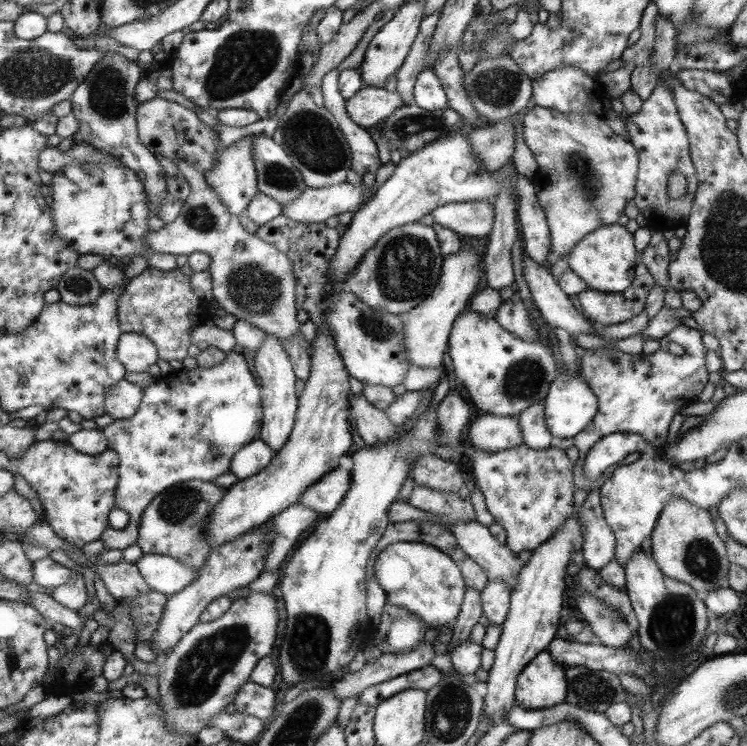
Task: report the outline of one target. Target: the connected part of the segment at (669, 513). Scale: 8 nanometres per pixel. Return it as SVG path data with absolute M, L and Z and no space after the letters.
M674 499L661 513L652 536L653 559L666 576L689 584L698 592L710 592L721 586L729 586L729 568L726 546L718 538L714 520L705 509L684 499Z

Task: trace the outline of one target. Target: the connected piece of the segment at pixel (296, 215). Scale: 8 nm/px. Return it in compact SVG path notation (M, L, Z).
M346 181L328 188L306 187L304 192L282 207L281 215L300 224L323 222L330 216L359 209L373 194L374 188L366 193L364 184L354 187Z

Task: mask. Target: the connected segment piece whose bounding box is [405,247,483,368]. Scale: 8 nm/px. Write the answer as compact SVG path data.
M460 247L457 253L444 257L441 278L433 294L424 302L408 311L408 320L405 322L405 351L406 360L411 367L438 368L443 367L444 352L448 351L449 336L453 330L457 318L468 306L472 294L476 292L480 280L482 280L482 267L480 266L480 254L473 247L466 250Z

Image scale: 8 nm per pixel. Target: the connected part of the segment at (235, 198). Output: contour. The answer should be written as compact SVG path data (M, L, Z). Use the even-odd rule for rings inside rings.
M253 135L242 137L228 147L222 147L218 154L218 160L212 171L205 172L206 184L213 188L215 194L226 210L234 216L239 216L240 212L249 206L254 195L260 190L257 187L257 164L254 162Z

